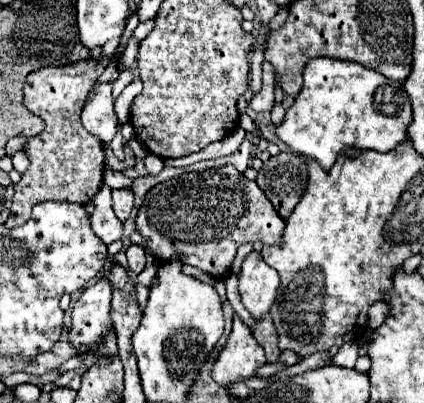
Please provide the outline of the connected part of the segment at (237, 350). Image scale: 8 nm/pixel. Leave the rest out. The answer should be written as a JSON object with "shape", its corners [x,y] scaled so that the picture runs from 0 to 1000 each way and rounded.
{"shape":[[[552,782],[547,826],[519,871],[505,911],[500,935],[514,955],[542,955],[561,935],[594,935],[608,911],[627,901],[623,866],[604,851],[590,816],[571,801],[561,782]]]}

